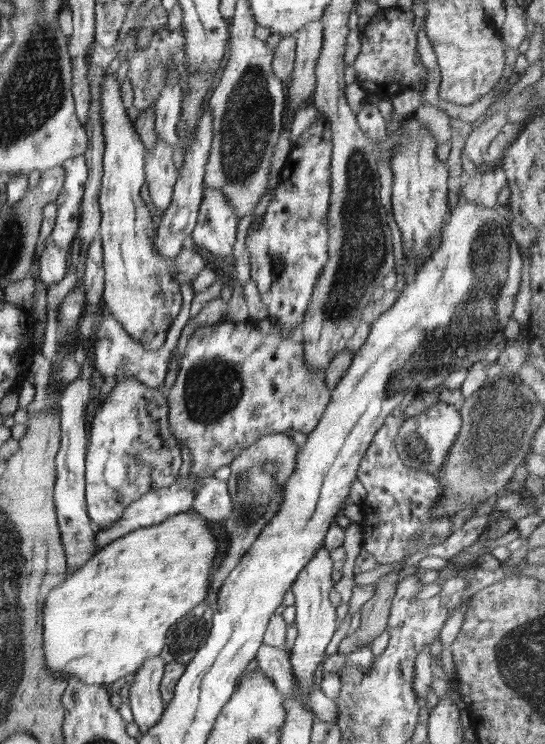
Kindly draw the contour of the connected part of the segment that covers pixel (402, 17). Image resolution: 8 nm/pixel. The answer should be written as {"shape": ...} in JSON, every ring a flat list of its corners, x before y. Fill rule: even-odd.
{"shape":[[399,8,379,9,360,30,361,51,357,55,354,69,356,81,366,92,374,91,381,99,391,99,404,89,413,89,414,83,423,82,426,85,427,68,416,49,414,18,412,8,408,11]]}

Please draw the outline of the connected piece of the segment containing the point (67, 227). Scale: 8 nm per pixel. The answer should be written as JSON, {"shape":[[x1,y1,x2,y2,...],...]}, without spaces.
{"shape":[[84,156,64,160,61,168,64,169,66,178,64,178,62,190,55,200,57,204,57,219,52,233,46,239,42,255,40,256,39,280,43,282,47,288,52,285,55,286,57,282,62,281,69,270,70,261,68,260,68,254,70,254,73,240,77,238,81,221,81,204,88,178,88,167]]}

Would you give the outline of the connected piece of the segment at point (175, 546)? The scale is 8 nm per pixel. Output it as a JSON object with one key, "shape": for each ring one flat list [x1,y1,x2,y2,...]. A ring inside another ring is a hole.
{"shape":[[189,509,187,512,176,514,170,518,164,520,160,524,154,526,148,526,146,528,140,528,133,530,128,534,124,534,122,538,114,540,111,544,104,546,99,552,94,554,94,557,88,559,84,566,80,569,76,569,74,572,67,575,67,578,58,583,58,586,54,587,48,595,46,595,46,602,44,603,44,620,42,626,44,626,43,642,44,642,44,666,48,670,52,670,52,674,56,676,62,676,62,678,78,678,80,682,88,685,109,685,119,678,124,678,128,674,134,674,142,663,150,657,157,657,163,651,163,645,166,642,166,635,168,629,177,620,180,620,182,616,191,612,192,609,199,608,202,604,205,604,206,598,208,598,210,586,210,574,214,571,214,562,216,554,219,554,216,549,216,542,208,526,207,519,204,516,200,516,196,510]]}

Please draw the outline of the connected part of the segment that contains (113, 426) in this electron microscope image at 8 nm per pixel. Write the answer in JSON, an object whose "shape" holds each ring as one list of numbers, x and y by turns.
{"shape":[[136,378,115,380,112,391,112,396,105,404,101,404,93,419,85,464,87,512,89,519,96,522,98,528,120,519,124,509,142,495,174,483,182,464,180,446,169,429,169,409,164,391,148,388]]}

